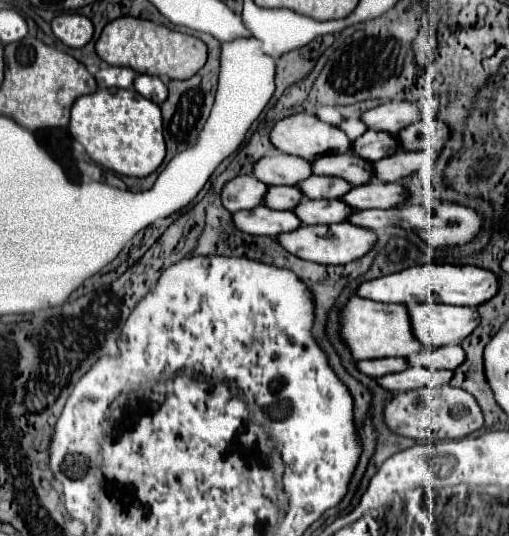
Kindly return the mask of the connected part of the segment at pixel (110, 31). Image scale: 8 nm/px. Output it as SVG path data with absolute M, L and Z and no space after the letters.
M119 17L105 25L95 51L101 61L117 67L129 67L135 73L165 75L169 79L187 79L195 75L207 61L207 47L201 39L167 29L147 19L139 17Z

